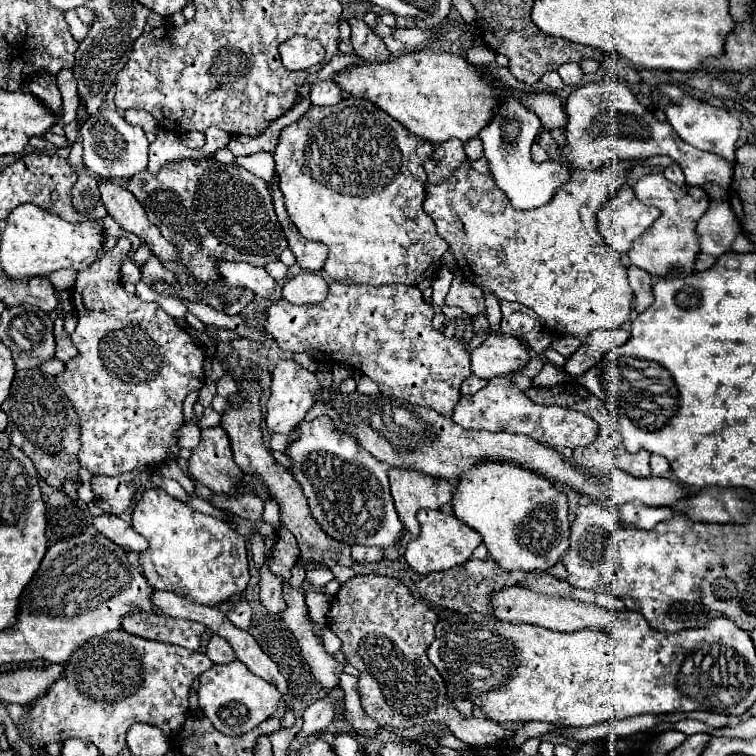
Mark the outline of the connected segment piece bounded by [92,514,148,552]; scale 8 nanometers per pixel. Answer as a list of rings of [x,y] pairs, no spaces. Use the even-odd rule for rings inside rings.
[[[102,514],[102,516],[94,518],[92,526],[94,526],[94,530],[104,534],[112,542],[116,542],[118,546],[126,546],[126,548],[130,548],[134,552],[144,552],[148,548],[148,542],[144,540],[144,536],[134,532],[132,524],[124,522],[120,516]]]

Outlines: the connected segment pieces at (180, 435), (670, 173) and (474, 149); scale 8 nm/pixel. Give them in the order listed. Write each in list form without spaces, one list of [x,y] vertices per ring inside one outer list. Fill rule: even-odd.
[[[194,417],[192,418],[192,422],[184,423],[184,426],[176,432],[176,438],[178,438],[178,446],[180,448],[194,450],[198,446],[202,434]]]
[[[672,164],[672,166],[664,168],[664,176],[666,176],[670,182],[674,182],[676,186],[682,186],[682,184],[684,184],[684,172],[682,172],[682,168],[680,168],[678,164]]]
[[[474,138],[472,142],[468,140],[468,142],[464,144],[464,150],[466,150],[468,160],[478,160],[478,158],[484,156],[484,154],[482,154],[482,140],[480,140],[480,138]]]

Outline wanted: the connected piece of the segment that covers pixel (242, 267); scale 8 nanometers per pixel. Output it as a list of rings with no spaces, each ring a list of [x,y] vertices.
[[[220,262],[220,274],[228,286],[252,290],[260,298],[268,298],[276,290],[276,280],[264,268],[246,262]]]

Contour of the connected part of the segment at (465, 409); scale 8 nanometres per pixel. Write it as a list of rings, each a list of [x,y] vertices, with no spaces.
[[[532,358],[524,368],[520,368],[520,372],[490,378],[482,390],[472,396],[460,398],[454,408],[452,420],[466,430],[504,430],[512,434],[526,434],[552,448],[578,448],[592,444],[598,436],[598,426],[590,416],[560,406],[538,406],[524,394],[524,390],[532,386],[532,378],[542,370],[542,366],[542,358]]]

